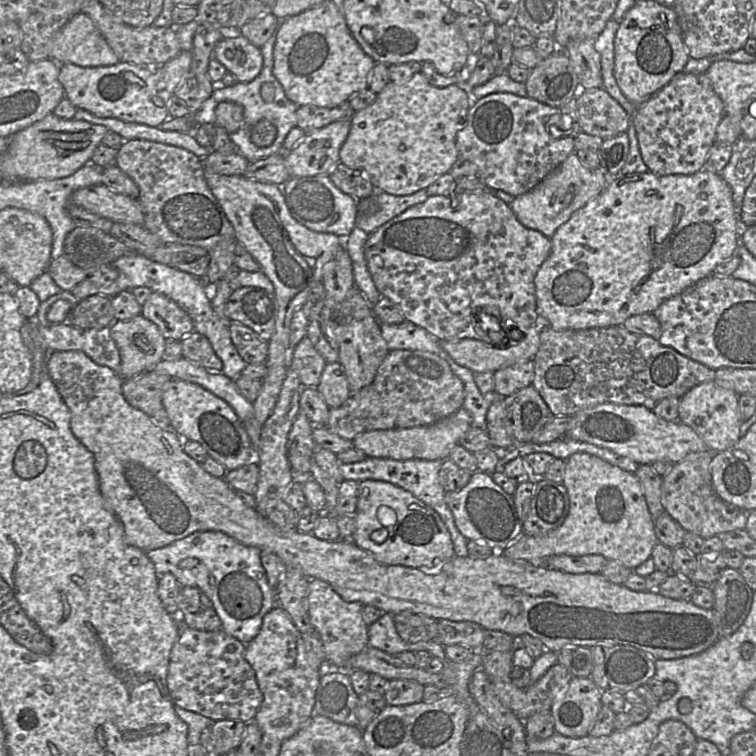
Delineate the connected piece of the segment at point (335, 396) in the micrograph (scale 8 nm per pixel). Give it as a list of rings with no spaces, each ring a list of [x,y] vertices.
[[[339,361],[325,365],[317,390],[329,408],[338,408],[348,399],[349,382]]]

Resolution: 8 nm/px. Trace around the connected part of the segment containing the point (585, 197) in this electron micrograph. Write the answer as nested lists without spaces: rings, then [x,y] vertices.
[[[574,151],[534,188],[516,196],[510,207],[521,224],[551,238],[573,212],[600,194],[609,180],[601,168],[591,170],[583,165]]]

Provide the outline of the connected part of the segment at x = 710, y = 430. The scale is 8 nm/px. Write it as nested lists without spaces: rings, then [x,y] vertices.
[[[715,381],[703,382],[685,393],[678,406],[678,421],[691,427],[707,445],[708,450],[720,452],[732,447],[740,438],[742,420],[739,416],[739,395]]]

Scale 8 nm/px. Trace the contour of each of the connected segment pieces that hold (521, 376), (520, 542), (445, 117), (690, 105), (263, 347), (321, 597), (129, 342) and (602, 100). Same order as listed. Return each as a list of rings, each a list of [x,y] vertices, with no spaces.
[[[534,361],[516,363],[494,372],[494,392],[503,397],[532,384],[534,378]]]
[[[577,452],[566,459],[562,484],[567,490],[570,508],[564,522],[545,536],[533,537],[522,533],[513,540],[503,552],[512,560],[525,560],[534,566],[546,565],[547,558],[553,555],[602,555],[608,561],[615,560],[630,569],[635,569],[651,557],[658,543],[654,520],[649,512],[643,489],[634,473],[608,463],[607,461],[585,452]]]
[[[421,72],[413,74],[405,83],[389,81],[376,95],[375,101],[371,105],[360,111],[354,112],[352,115],[348,136],[339,151],[339,162],[356,172],[363,173],[376,191],[386,192],[396,196],[405,196],[426,189],[443,174],[450,172],[452,166],[459,158],[459,152],[456,147],[456,134],[466,125],[467,113],[471,103],[472,96],[470,90],[465,89],[461,83],[438,88],[431,85]]]
[[[677,73],[667,85],[637,106],[632,117],[643,162],[649,171],[660,175],[691,175],[705,167],[708,153],[715,142],[716,129],[724,115],[724,103],[704,74]]]
[[[231,321],[230,335],[239,355],[247,364],[266,362],[269,344],[250,327],[236,321]]]
[[[310,579],[308,583],[308,614],[310,623],[321,639],[328,667],[349,670],[349,659],[369,645],[368,628],[363,620],[364,605],[346,602],[325,581]]]
[[[141,314],[129,320],[114,320],[109,326],[109,332],[120,353],[121,362],[118,375],[122,379],[154,370],[155,365],[163,359],[165,338],[159,328]]]
[[[604,88],[580,90],[577,108],[582,132],[603,140],[627,131],[631,123],[625,109]]]

